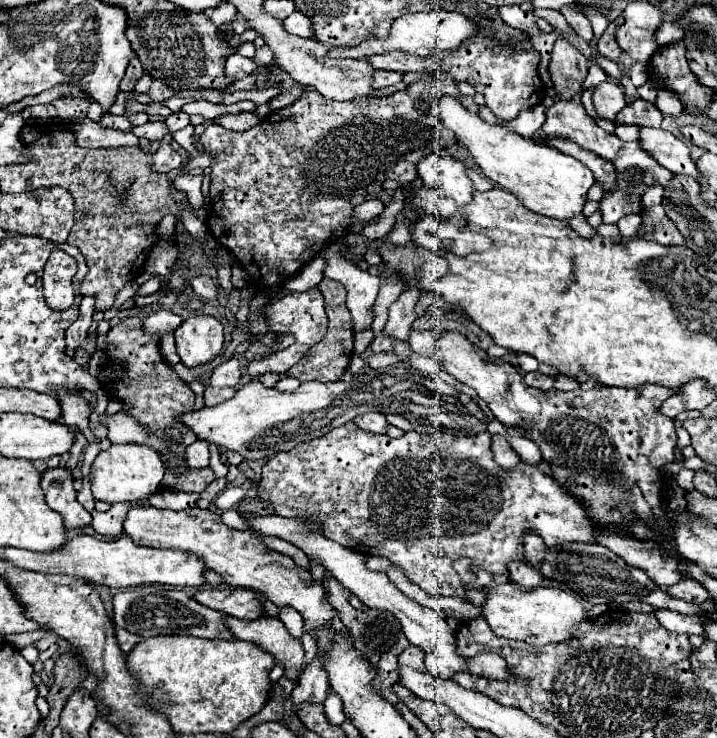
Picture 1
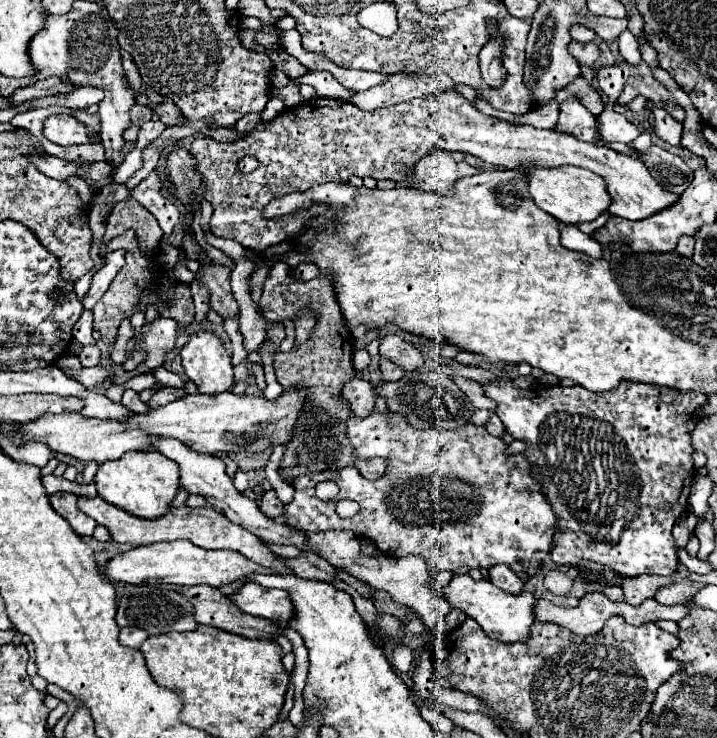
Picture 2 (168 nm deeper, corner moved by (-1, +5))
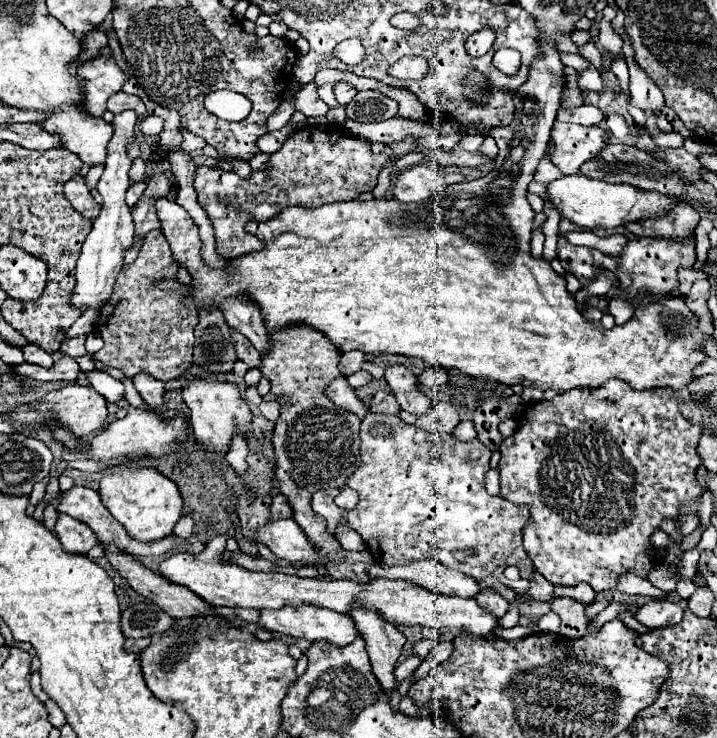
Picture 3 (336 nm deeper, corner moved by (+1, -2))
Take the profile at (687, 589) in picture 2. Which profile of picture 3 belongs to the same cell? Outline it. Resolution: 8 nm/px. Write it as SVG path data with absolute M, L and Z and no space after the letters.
M655 598L655 600L649 600L647 604L639 606L639 610L635 612L635 618L649 630L657 630L657 628L667 628L667 626L679 624L683 618L683 610L671 600Z

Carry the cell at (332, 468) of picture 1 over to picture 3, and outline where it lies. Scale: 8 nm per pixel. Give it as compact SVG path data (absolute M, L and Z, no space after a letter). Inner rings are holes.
M369 412L369 414L363 418L363 422L361 422L361 466L359 466L359 468L353 472L353 476L347 480L347 486L353 488L353 490L359 494L357 506L355 506L353 510L341 510L334 502L340 490L338 488L328 488L315 493L315 496L313 496L313 510L315 510L317 514L321 514L321 516L327 520L329 532L335 532L337 524L339 524L341 520L347 520L349 528L353 528L353 530L363 538L363 542L365 542L367 550L371 552L373 560L377 560L379 564L409 564L409 562L413 562L413 560L431 558L431 560L437 560L437 562L445 564L447 568L457 568L457 570L461 570L461 572L465 572L465 574L471 574L471 576L475 576L475 578L485 578L485 576L495 576L495 578L499 578L507 566L517 566L519 572L521 572L519 594L523 596L523 594L527 592L527 588L529 588L529 580L531 580L531 574L533 574L531 560L529 560L529 556L525 554L525 550L523 550L523 546L521 546L521 542L523 542L523 528L525 528L525 524L527 524L527 520L529 520L529 508L527 508L527 506L515 506L515 504L503 500L501 496L489 496L487 490L485 490L485 482L483 482L483 476L485 476L487 470L489 470L489 450L487 450L477 438L471 440L471 442L459 442L459 440L457 440L455 436L451 436L451 434L443 434L443 436L439 436L439 434L429 434L429 432L425 432L425 430L421 430L421 428L415 428L415 426L405 424L405 422L399 420L397 416L387 416L387 414ZM375 424L385 424L385 426L389 426L389 434L373 436L373 434L371 434L371 428L373 428ZM457 548L473 548L475 554L469 556L463 564L459 564L459 562L453 558L453 552L455 552Z

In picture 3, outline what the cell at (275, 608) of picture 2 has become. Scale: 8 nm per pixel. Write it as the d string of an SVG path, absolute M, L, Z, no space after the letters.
M307 604L299 606L299 608L283 606L279 610L261 610L259 626L269 630L269 632L277 632L277 634L293 636L293 638L305 638L305 640L311 640L311 642L325 640L333 646L351 644L359 636L359 630L355 628L355 622L349 614L337 614L337 612L331 612L331 610L325 610L325 608L307 606Z

